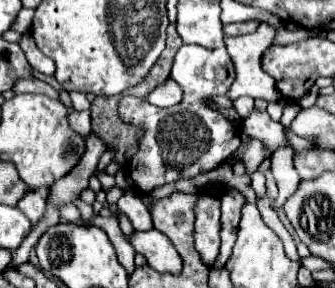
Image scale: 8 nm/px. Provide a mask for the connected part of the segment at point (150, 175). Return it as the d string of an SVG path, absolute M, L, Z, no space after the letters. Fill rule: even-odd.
M193 44L181 46L179 52L175 54L175 64L173 64L171 76L183 90L183 100L177 106L157 108L157 106L145 104L143 100L131 98L131 96L125 96L119 102L121 118L127 118L129 122L133 122L133 114L139 114L139 122L145 126L143 146L139 148L139 152L135 154L135 158L131 162L131 176L135 176L135 186L143 194L151 192L155 186L163 186L165 182L173 182L179 178L193 178L197 174L205 174L207 170L213 170L215 166L219 166L221 162L225 162L229 158L227 154L233 156L233 152L241 144L239 130L233 130L231 124L221 114L203 106L203 100L207 96L225 93L227 95L235 80L235 66L225 48L209 52L209 50L205 50L201 46L193 46ZM227 142L231 142L233 146L227 148Z

